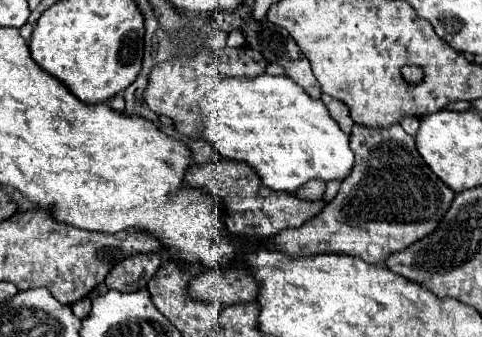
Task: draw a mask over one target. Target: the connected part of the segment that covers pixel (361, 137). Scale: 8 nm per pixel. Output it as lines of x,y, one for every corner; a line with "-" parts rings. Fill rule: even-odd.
353,124
351,150
355,154
355,166
351,176
341,182
335,200
315,218
307,220
305,226
281,230
275,238
261,240
263,246
293,258
349,254
367,264
383,264
389,254
425,238
439,226
455,192
429,170
415,148
415,138
409,136
401,124
389,128
-
337,222
357,230
357,236
337,236

